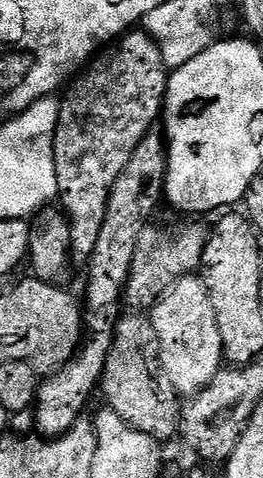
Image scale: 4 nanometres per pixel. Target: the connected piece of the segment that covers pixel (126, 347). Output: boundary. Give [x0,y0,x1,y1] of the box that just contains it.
[100,313,183,441]

